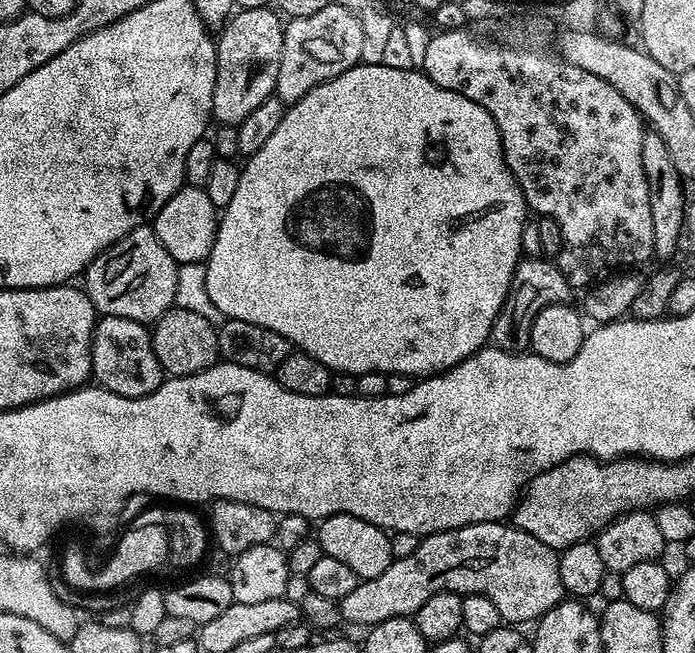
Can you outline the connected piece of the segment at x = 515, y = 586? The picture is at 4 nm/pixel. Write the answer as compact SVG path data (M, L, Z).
M478 522L478 524L480 528L475 528L471 524L423 537L418 550L406 558L393 559L392 564L386 567L386 574L357 582L353 592L338 602L341 617L347 622L349 620L352 624L364 624L363 626L386 622L386 618L391 616L412 618L420 606L425 605L439 592L456 592L460 597L482 594L490 598L494 606L498 606L501 621L512 626L524 626L520 624L526 623L527 620L538 621L541 616L546 615L551 608L565 599L562 580L561 578L556 580L560 557L552 560L553 556L558 554L557 549L546 546L546 542L536 544L538 538L528 540L530 534L508 522Z

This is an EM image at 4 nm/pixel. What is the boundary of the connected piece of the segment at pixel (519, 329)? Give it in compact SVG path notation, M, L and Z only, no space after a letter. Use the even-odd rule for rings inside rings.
M548 258L521 259L514 270L506 302L502 302L502 310L492 327L491 343L504 352L527 353L530 348L530 326L534 318L538 318L546 306L569 303L573 299L571 296L574 296L574 289L562 274L559 263Z

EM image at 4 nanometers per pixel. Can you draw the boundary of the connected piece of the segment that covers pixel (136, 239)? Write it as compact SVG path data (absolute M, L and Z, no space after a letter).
M152 226L135 228L108 251L108 300L138 300L144 306L175 305L175 287L179 265L157 238Z

